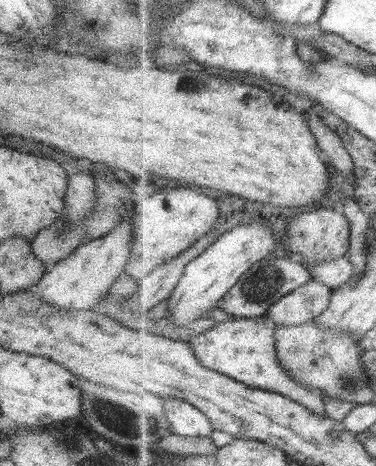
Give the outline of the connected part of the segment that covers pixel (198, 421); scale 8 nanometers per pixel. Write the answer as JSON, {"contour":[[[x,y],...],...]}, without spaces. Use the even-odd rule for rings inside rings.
{"contour":[[[171,397],[165,399],[172,431],[181,436],[211,437],[215,432],[211,420],[193,404]]]}

